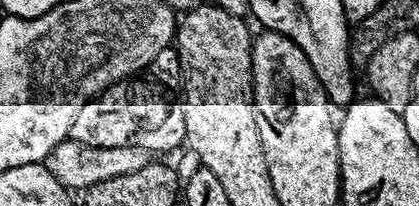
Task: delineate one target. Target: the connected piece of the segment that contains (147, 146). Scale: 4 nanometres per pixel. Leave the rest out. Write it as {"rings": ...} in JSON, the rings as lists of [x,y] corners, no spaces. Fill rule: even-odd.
{"rings":[[[170,48],[159,52],[157,59],[153,61],[144,72],[138,72],[130,77],[122,78],[120,82],[113,83],[113,85],[106,88],[102,94],[95,95],[91,101],[87,104],[83,104],[83,108],[79,108],[79,112],[75,115],[75,124],[71,124],[69,138],[84,146],[94,146],[95,148],[137,146],[140,150],[148,150],[150,152],[156,152],[156,150],[173,150],[177,145],[182,145],[182,143],[185,142],[185,99],[183,97],[183,87],[181,84],[181,61],[177,58],[176,49]]]}

